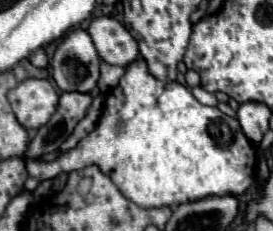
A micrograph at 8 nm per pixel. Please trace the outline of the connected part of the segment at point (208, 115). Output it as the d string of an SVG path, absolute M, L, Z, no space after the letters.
M140 57L126 67L124 77L104 103L98 125L76 149L70 149L52 163L26 159L28 181L24 189L32 191L40 181L52 179L62 171L70 173L86 165L98 165L116 183L120 193L140 207L180 205L224 193L242 195L254 183L256 147L240 127L236 143L228 147L216 145L206 129L210 119L220 117L224 115L218 107L198 103L186 85L154 81L146 61Z

